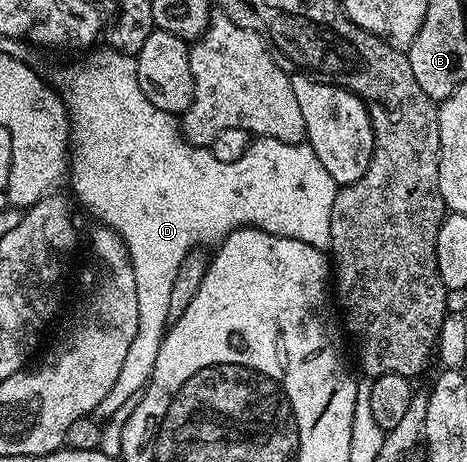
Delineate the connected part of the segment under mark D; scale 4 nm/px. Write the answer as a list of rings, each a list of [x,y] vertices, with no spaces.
[[[109,48],[103,50],[103,54],[96,55],[91,62],[83,66],[66,66],[52,77],[53,85],[70,114],[73,197],[76,202],[78,197],[80,205],[87,206],[103,225],[122,237],[136,276],[136,308],[140,308],[136,340],[132,340],[132,348],[128,348],[124,368],[120,368],[120,376],[116,376],[112,392],[96,404],[93,417],[99,420],[110,418],[124,400],[145,391],[160,352],[162,337],[171,321],[172,284],[176,284],[180,264],[184,264],[184,256],[188,256],[188,252],[217,247],[240,226],[255,226],[269,234],[295,238],[304,244],[312,244],[312,248],[317,250],[329,251],[332,200],[336,200],[339,187],[339,183],[328,176],[324,164],[316,160],[316,152],[302,142],[255,137],[240,160],[232,164],[216,160],[209,148],[193,146],[186,141],[175,115],[156,108],[156,104],[144,96],[135,55],[121,54],[119,50]]]

